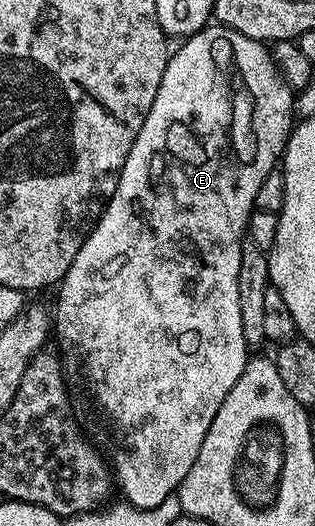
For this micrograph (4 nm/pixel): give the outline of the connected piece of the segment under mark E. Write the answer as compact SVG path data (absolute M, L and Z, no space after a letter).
M215 22L209 23L201 32L195 32L193 36L187 37L181 44L184 45L177 52L175 49L168 57L166 74L162 74L162 82L158 86L158 94L154 94L154 106L150 106L150 114L146 114L146 122L142 122L142 130L138 130L138 138L134 138L134 146L130 146L130 154L122 166L114 194L105 204L104 213L100 215L100 219L97 220L92 228L91 234L82 242L82 250L78 250L70 270L66 270L63 280L58 285L60 297L56 300L56 312L54 308L54 340L60 343L58 352L62 357L62 367L67 379L72 382L77 380L84 387L85 394L96 403L97 410L104 415L104 420L108 423L109 430L124 443L113 446L112 456L110 452L110 467L114 473L115 487L118 492L121 492L120 496L127 503L138 508L155 507L165 501L166 498L173 496L179 489L182 478L186 478L186 474L190 474L190 466L194 466L194 458L198 458L198 450L202 450L202 442L210 430L210 422L214 422L214 414L218 414L218 406L222 406L222 402L226 399L226 394L230 394L234 382L238 382L238 378L242 375L242 370L250 358L248 343L246 338L242 338L242 310L238 307L238 262L242 262L242 246L246 239L248 219L252 217L256 206L258 189L261 188L266 174L270 174L277 167L281 157L283 157L284 148L288 144L288 138L291 136L294 127L294 119L292 120L292 116L294 117L294 89L284 81L284 76L281 74L280 69L277 68L271 51L265 45L259 44L254 38L246 38L242 34L238 34L238 30L230 30L225 24L217 24Z

